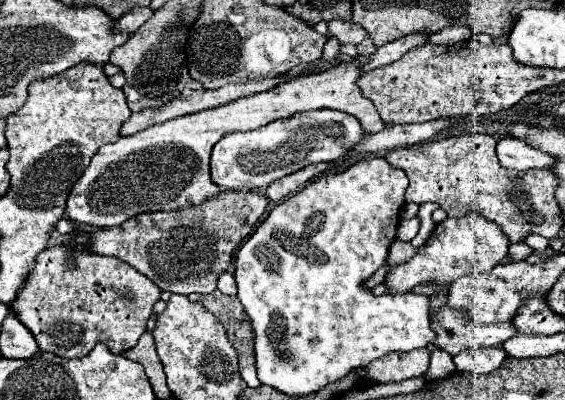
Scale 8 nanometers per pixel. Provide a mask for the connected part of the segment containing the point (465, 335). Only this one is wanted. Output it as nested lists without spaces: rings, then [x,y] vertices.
[[[443,304],[431,316],[431,328],[437,334],[431,344],[447,354],[455,356],[463,350],[477,348],[495,348],[501,346],[507,338],[511,338],[517,330],[511,322],[503,324],[477,324],[469,318],[467,310],[453,310]]]

